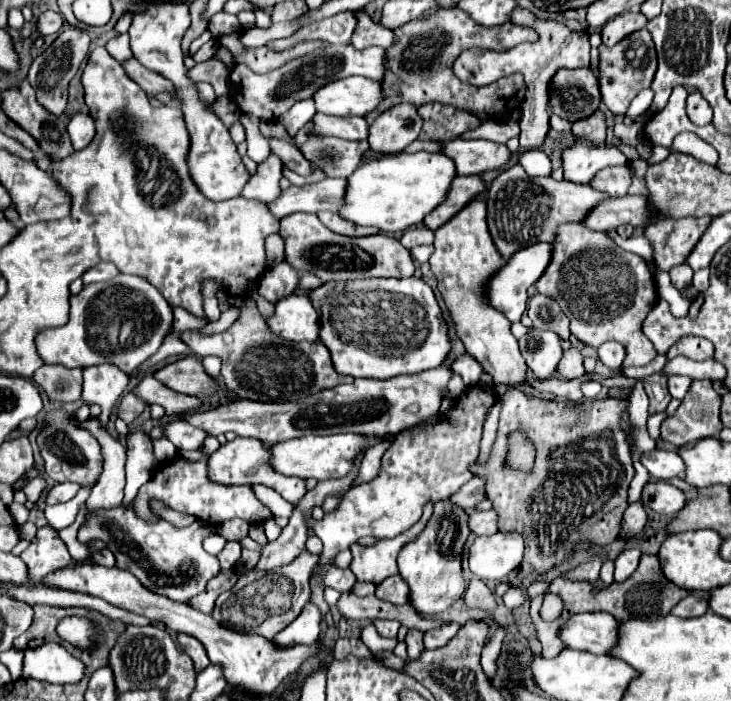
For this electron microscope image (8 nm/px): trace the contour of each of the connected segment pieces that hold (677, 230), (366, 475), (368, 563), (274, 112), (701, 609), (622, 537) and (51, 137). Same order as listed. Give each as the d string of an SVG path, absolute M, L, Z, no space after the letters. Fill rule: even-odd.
M687 217L687 219L665 219L645 227L645 237L653 247L653 263L661 271L669 271L687 259L711 217Z
M383 435L381 439L383 439L383 443L377 443L375 447L371 447L371 449L367 451L367 455L365 455L365 459L363 459L363 465L361 465L361 471L359 471L359 477L355 479L353 485L363 483L363 481L369 481L369 479L373 479L373 477L379 473L381 457L383 457L383 453L389 449L389 445L391 445L391 443L387 443L387 435Z
M427 503L423 509L423 517L405 533L393 537L393 539L381 539L371 547L361 547L357 543L351 545L353 561L349 569L357 577L357 581L371 581L379 585L383 579L397 573L397 555L403 545L411 543L411 539L419 537L419 531L427 525L427 521L433 515L433 503Z
M351 11L345 13L337 13L333 17L321 19L321 21L313 21L305 27L301 27L295 35L291 35L289 39L283 41L273 41L271 47L277 51L289 49L299 41L305 39L323 39L329 41L333 47L325 49L325 51L317 51L313 55L307 55L303 59L291 61L287 65L283 65L277 71L265 73L265 75L257 75L253 71L249 71L245 65L235 65L231 69L231 87L235 93L235 103L239 105L239 109L247 115L253 115L257 119L269 121L273 117L281 117L283 113L287 113L291 109L293 103L301 101L301 99L309 99L313 95L313 91L317 91L319 87L323 87L325 83L331 83L335 79L343 79L343 77L351 77L351 75L361 75L367 79L379 79L383 77L383 61L385 61L385 51L381 47L367 47L363 51L357 51L351 45L351 35L355 29L355 17Z
M691 591L685 599L681 599L673 609L671 615L677 617L699 617L707 613L709 605L709 591Z
M641 501L629 505L629 509L623 515L623 527L621 527L617 539L619 541L627 541L627 539L639 535L641 529L645 527L645 521L647 521L647 513L645 513Z
M23 79L19 83L19 89L7 89L1 93L1 107L3 107L3 113L13 119L19 127L23 127L29 135L33 135L39 143L39 147L51 155L53 161L57 159L63 159L67 155L73 153L73 147L71 147L71 141L69 141L69 135L67 135L67 129L65 129L65 121L61 121L59 117L47 113L37 101L35 101L35 91L33 87L27 83L27 79Z

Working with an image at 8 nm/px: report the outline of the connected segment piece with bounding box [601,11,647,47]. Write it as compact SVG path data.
M623 13L623 15L617 15L615 19L611 19L605 27L603 27L603 31L601 31L601 35L603 35L603 43L605 45L615 45L615 43L619 43L621 39L625 39L627 35L631 35L633 31L639 31L639 29L643 29L647 25L647 19L645 19L645 15L643 13Z

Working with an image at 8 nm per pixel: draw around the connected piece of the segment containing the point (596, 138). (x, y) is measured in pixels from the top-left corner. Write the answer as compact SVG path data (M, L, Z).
M595 111L595 115L589 115L587 119L575 121L573 123L573 135L579 139L583 137L585 141L589 141L595 147L601 147L605 143L605 113L603 111Z

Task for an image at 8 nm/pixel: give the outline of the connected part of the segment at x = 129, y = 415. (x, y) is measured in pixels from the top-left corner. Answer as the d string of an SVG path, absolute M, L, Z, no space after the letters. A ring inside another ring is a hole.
M127 393L127 395L121 399L119 407L117 407L117 417L123 419L123 421L129 425L129 423L133 423L133 419L143 411L143 407L145 407L145 401L137 399L133 393Z

